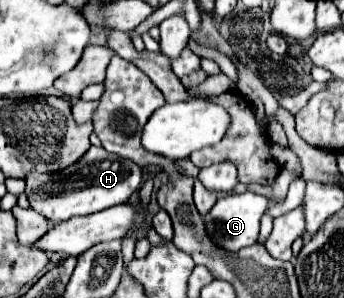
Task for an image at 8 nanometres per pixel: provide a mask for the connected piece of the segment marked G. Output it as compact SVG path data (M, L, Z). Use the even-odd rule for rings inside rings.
M246 191L242 195L230 195L216 201L216 205L210 209L210 213L204 217L206 231L214 239L216 245L224 247L226 251L240 251L242 247L258 243L258 231L260 231L260 217L268 207L268 199L262 195L256 195L252 191Z

